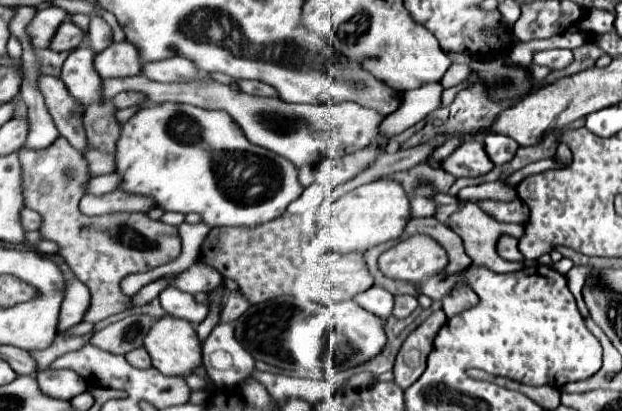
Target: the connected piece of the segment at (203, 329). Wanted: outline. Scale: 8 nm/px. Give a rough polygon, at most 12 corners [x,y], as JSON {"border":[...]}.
{"border":[[210,304],[209,315],[196,327],[201,342],[219,322],[220,306]]}

